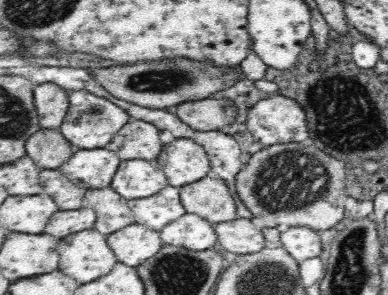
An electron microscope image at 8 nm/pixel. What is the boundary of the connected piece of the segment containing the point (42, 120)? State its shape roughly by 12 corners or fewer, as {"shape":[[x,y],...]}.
{"shape":[[58,84],[34,87],[40,127],[59,129],[69,96]]}

